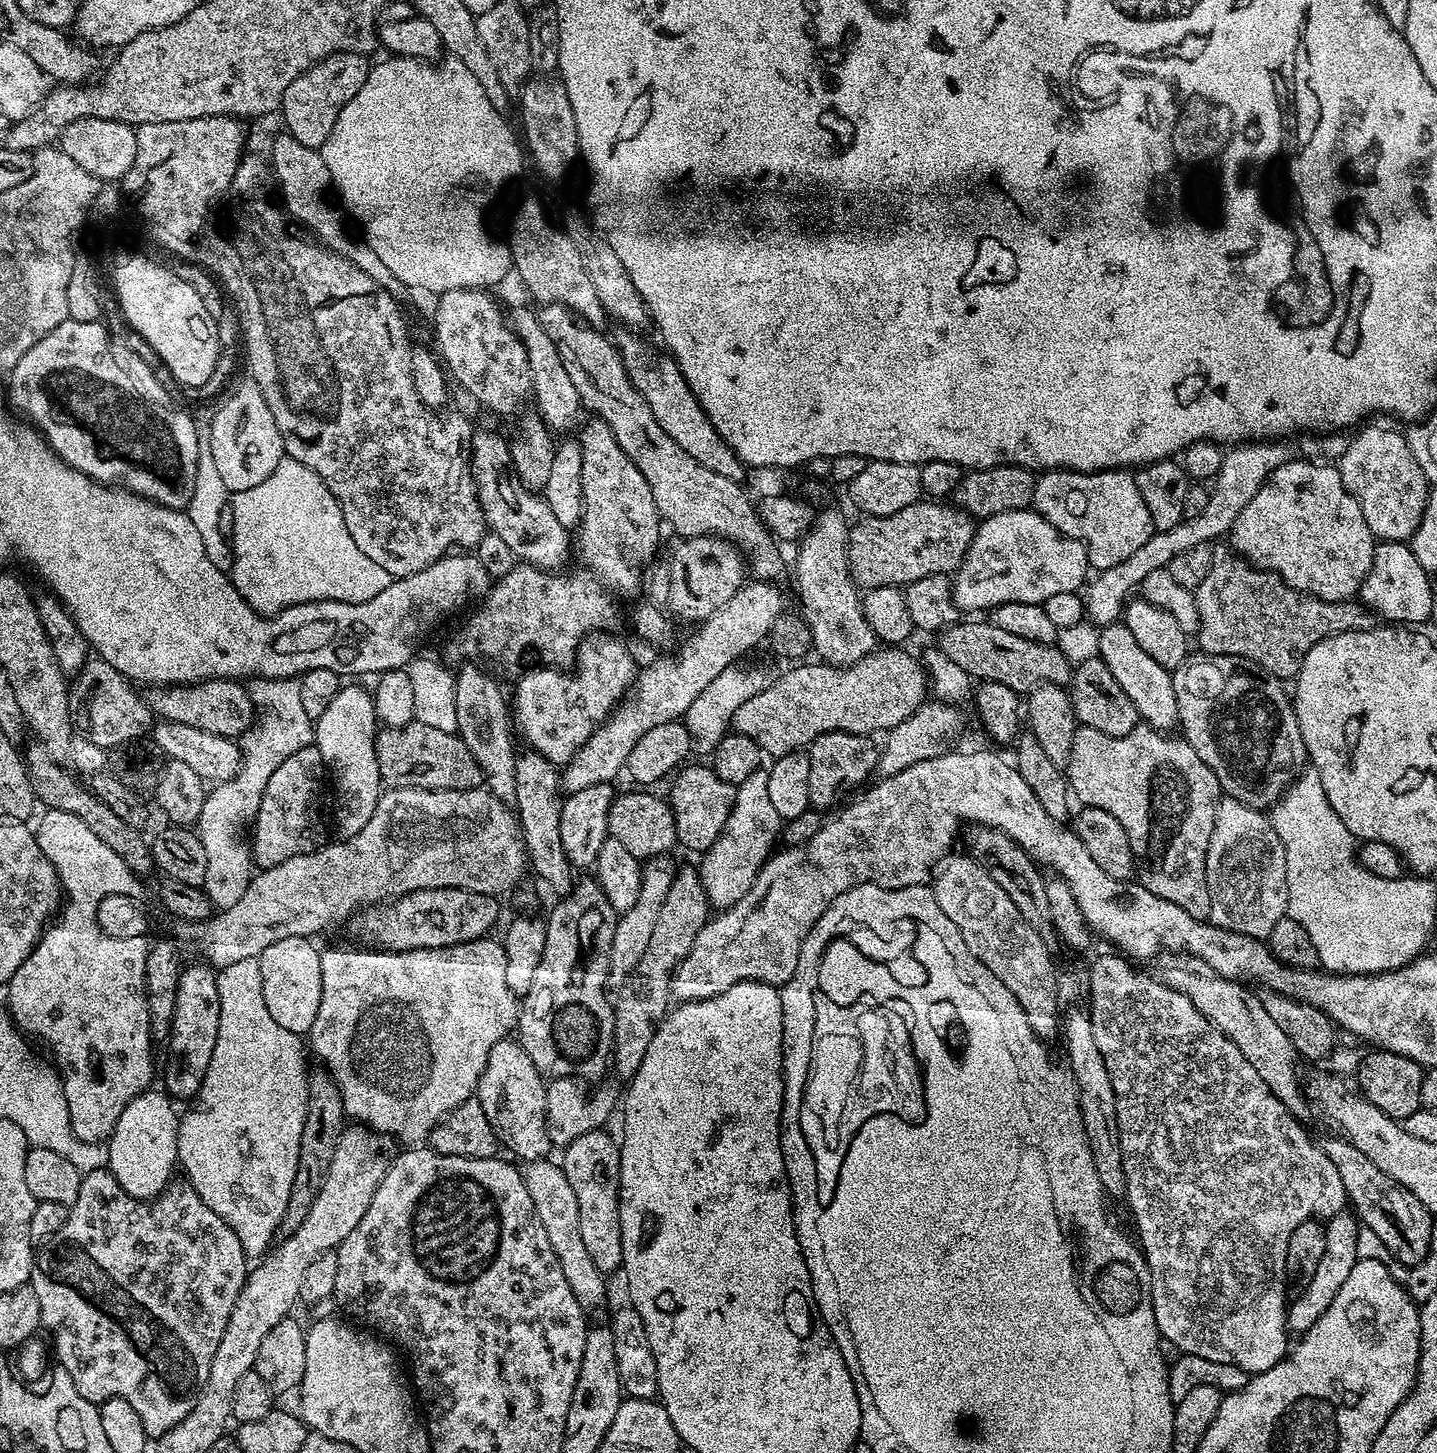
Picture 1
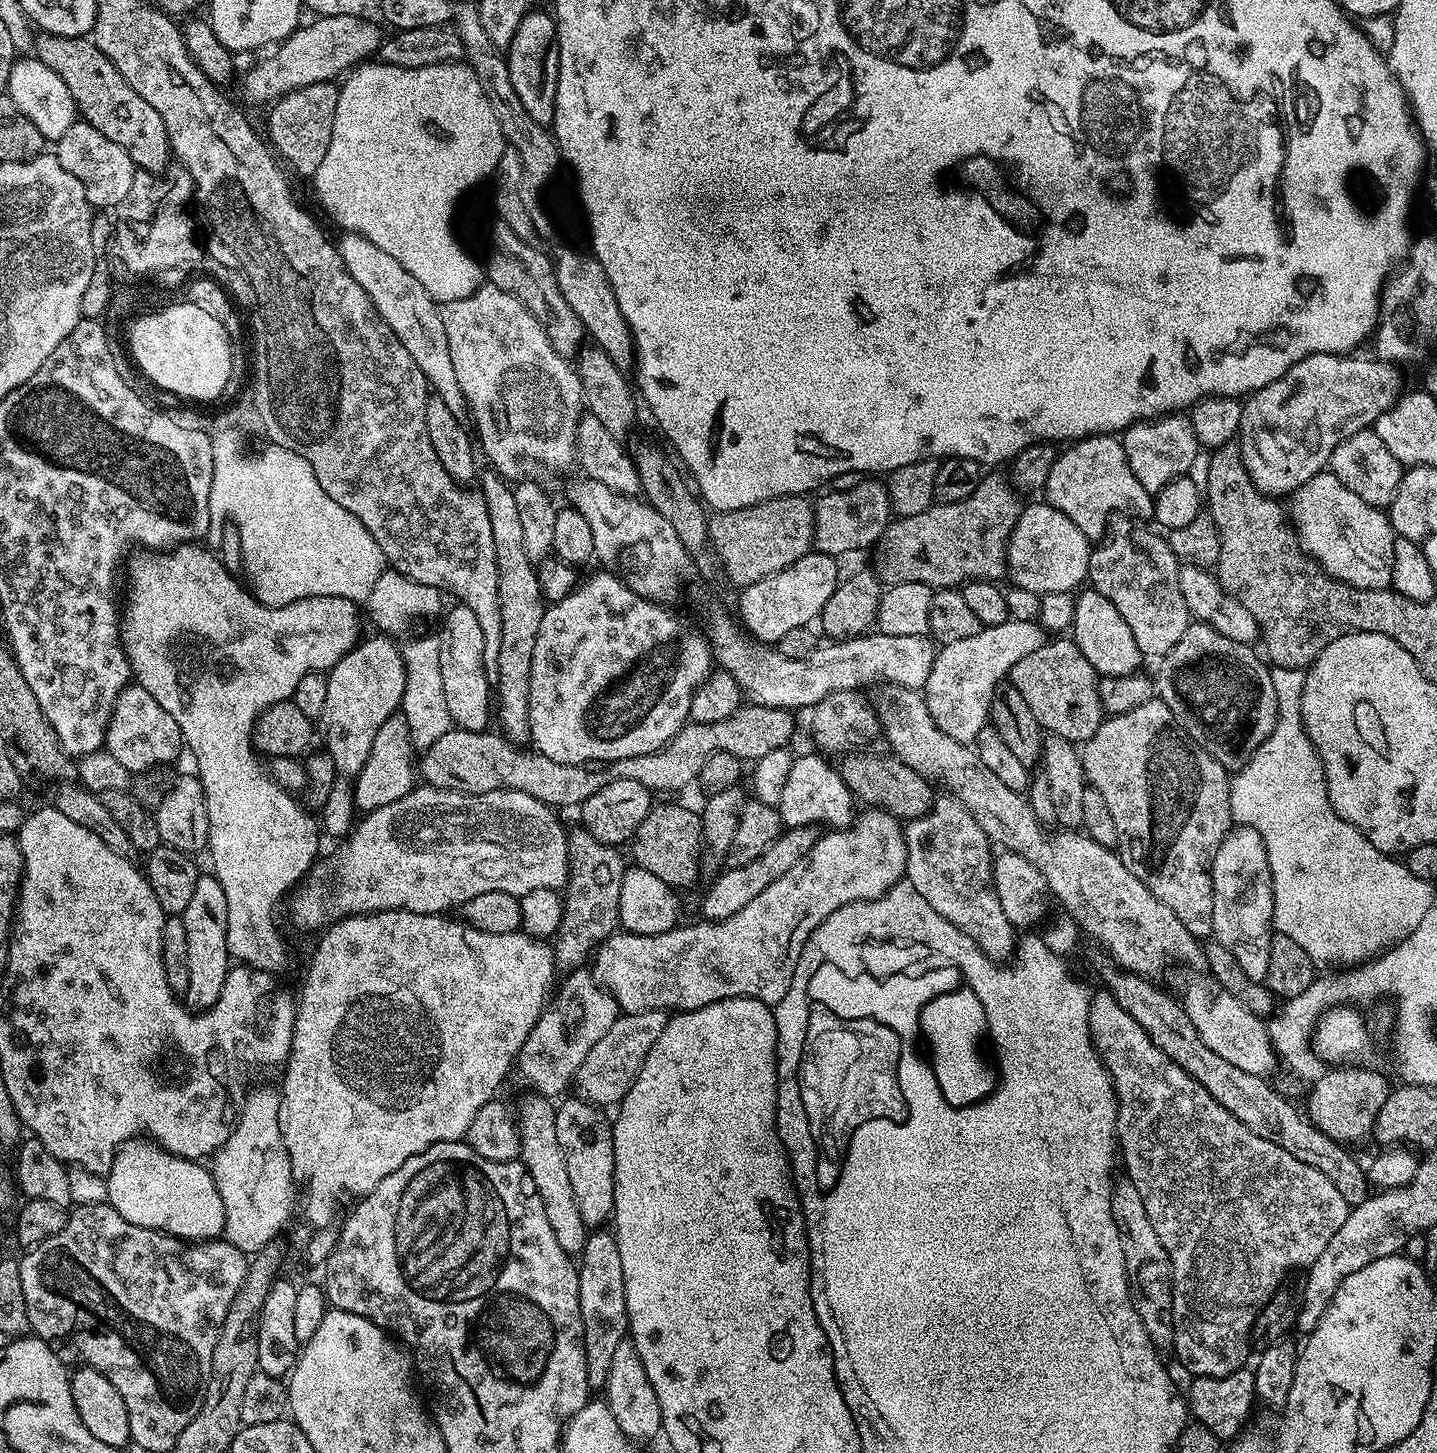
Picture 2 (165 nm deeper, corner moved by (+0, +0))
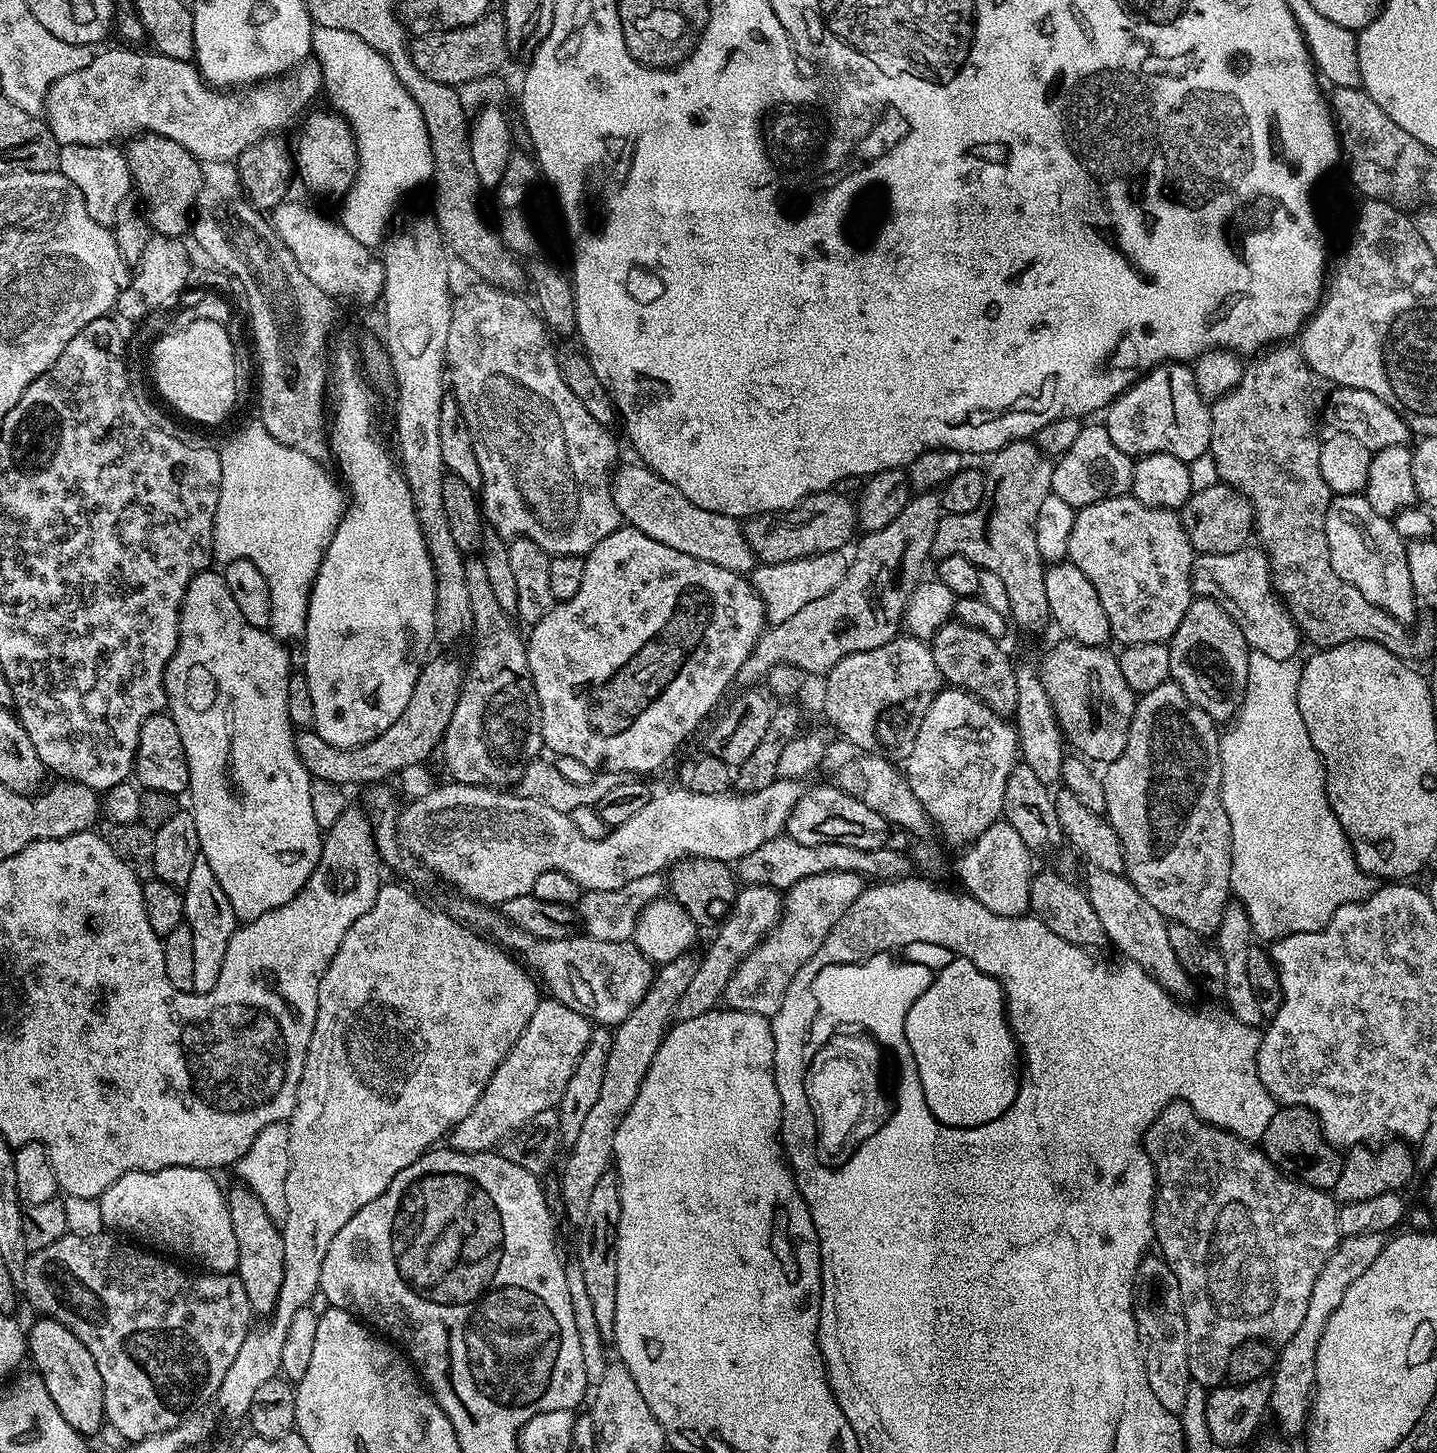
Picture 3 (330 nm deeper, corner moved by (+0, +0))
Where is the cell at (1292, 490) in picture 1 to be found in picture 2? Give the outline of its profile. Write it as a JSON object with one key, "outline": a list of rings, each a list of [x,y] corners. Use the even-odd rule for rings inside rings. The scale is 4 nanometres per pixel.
{"outline":[[[1325,470],[1290,497],[1290,523],[1300,537],[1300,547],[1320,563],[1326,574],[1355,588],[1388,588],[1392,583],[1396,533],[1381,509],[1370,506],[1346,490],[1342,482]]]}

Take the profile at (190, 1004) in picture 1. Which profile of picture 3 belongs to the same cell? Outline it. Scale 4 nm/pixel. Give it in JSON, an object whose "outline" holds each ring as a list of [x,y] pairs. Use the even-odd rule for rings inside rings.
{"outline":[[[204,856],[194,858],[190,878],[182,885],[184,893],[184,918],[194,934],[194,986],[193,992],[215,992],[216,983],[224,973],[224,959],[232,947],[232,936],[236,933],[238,921],[226,890],[222,890],[210,862]]]}

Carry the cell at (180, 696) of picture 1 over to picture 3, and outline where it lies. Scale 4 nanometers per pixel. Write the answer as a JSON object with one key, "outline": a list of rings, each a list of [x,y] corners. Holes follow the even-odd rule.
{"outline":[[[433,655],[420,669],[420,677],[417,678],[414,686],[414,694],[410,698],[406,710],[402,710],[402,714],[398,714],[398,722],[394,722],[394,726],[390,726],[390,730],[382,730],[382,734],[378,734],[378,738],[374,738],[362,746],[343,748],[342,746],[330,746],[330,742],[326,742],[326,738],[319,736],[315,730],[297,731],[296,749],[309,774],[317,780],[325,780],[341,786],[349,786],[348,784],[376,786],[387,781],[384,780],[387,776],[392,776],[395,772],[404,772],[407,768],[422,763],[435,748],[437,751],[444,739],[446,726],[450,726],[450,718],[454,718],[454,706],[458,706],[458,694],[460,685],[464,682],[466,668],[463,663],[460,665],[452,656],[435,656]]]}

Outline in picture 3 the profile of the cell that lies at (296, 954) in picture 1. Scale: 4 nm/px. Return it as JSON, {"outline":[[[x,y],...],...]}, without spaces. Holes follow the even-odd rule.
{"outline":[[[209,570],[199,572],[190,582],[180,603],[180,645],[174,650],[170,662],[164,671],[164,689],[168,695],[166,705],[167,715],[171,716],[174,726],[178,726],[178,734],[182,738],[182,746],[186,750],[188,763],[188,790],[187,795],[192,796],[190,811],[196,829],[200,854],[210,862],[210,870],[218,877],[222,890],[226,890],[226,898],[230,898],[230,906],[234,906],[237,921],[247,922],[266,914],[266,910],[274,910],[290,898],[294,898],[302,890],[302,886],[310,878],[314,866],[320,857],[322,843],[322,830],[314,818],[313,803],[310,802],[311,786],[314,778],[306,770],[302,758],[296,749],[296,732],[290,718],[290,710],[286,710],[286,690],[294,671],[292,656],[288,653],[289,645],[285,641],[276,639],[268,628],[259,628],[246,622],[242,613],[234,602],[233,595],[219,571]]]}

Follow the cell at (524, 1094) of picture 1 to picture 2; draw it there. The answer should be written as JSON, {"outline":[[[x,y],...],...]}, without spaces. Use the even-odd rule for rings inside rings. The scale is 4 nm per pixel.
{"outline":[[[532,1094],[529,1097],[528,1113],[520,1120],[519,1163],[528,1169],[530,1178],[542,1198],[542,1210],[546,1210],[550,1230],[554,1230],[558,1246],[562,1246],[562,1250],[570,1254],[579,1254],[584,1249],[590,1230],[582,1222],[582,1214],[578,1214],[578,1202],[574,1202],[574,1189],[570,1182],[570,1174],[566,1170],[566,1154],[562,1146],[558,1146],[556,1108],[551,1099],[539,1094]]]}

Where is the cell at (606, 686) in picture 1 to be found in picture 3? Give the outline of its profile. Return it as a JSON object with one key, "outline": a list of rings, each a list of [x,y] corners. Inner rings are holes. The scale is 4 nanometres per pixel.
{"outline":[[[621,526],[615,528],[610,534],[606,534],[606,538],[602,538],[602,542],[598,542],[598,546],[594,546],[583,557],[584,569],[582,570],[582,586],[578,586],[578,594],[574,594],[574,598],[562,600],[553,604],[551,610],[542,617],[537,624],[531,625],[530,631],[527,633],[526,643],[528,645],[528,661],[530,662],[530,674],[534,682],[534,690],[538,694],[538,706],[542,710],[542,738],[544,739],[544,748],[547,751],[557,752],[560,756],[565,756],[568,760],[577,760],[584,768],[589,768],[589,773],[599,774],[602,772],[623,772],[631,774],[631,772],[652,772],[655,768],[660,768],[672,755],[676,752],[676,747],[707,718],[713,715],[712,707],[719,702],[724,696],[724,691],[728,687],[733,687],[738,670],[742,670],[742,662],[746,662],[746,658],[750,658],[750,654],[754,650],[754,646],[758,642],[758,638],[766,631],[766,617],[764,615],[764,603],[760,595],[756,593],[756,588],[752,585],[751,579],[747,575],[731,572],[722,566],[714,566],[710,562],[702,562],[702,558],[690,558],[690,554],[682,554],[682,550],[670,550],[670,546],[662,546],[662,542],[654,542],[654,538],[646,538],[646,534],[642,534],[642,530]]]}

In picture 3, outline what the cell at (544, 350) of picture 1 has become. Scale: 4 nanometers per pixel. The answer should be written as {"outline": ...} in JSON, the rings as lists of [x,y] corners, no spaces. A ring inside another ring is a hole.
{"outline":[[[639,462],[621,463],[612,473],[612,497],[614,506],[618,506],[621,521],[627,527],[642,530],[646,538],[654,538],[654,542],[662,542],[662,546],[670,546],[670,550],[682,550],[682,554],[690,554],[690,558],[702,558],[702,562],[710,562],[714,566],[722,566],[731,572],[751,573],[758,561],[750,550],[744,537],[741,521],[734,516],[718,514],[714,510],[702,510],[702,506],[694,506],[678,486],[666,482],[657,472],[651,472]]]}

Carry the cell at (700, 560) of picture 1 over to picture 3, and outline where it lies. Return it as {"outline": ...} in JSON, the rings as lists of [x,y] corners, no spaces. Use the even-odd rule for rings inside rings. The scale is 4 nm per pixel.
{"outline":[[[831,490],[813,492],[786,512],[770,512],[751,517],[743,529],[746,542],[757,561],[777,564],[801,560],[807,556],[841,551],[845,547],[843,544],[852,535],[857,535],[856,506],[851,496],[836,494]]]}

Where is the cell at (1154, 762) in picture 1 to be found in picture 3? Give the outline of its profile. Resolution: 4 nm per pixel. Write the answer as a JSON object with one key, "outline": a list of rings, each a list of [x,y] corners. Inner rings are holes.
{"outline":[[[1171,682],[1162,686],[1154,686],[1154,690],[1143,693],[1137,699],[1136,709],[1132,715],[1130,730],[1126,738],[1126,750],[1122,750],[1122,754],[1118,754],[1115,762],[1107,765],[1102,772],[1104,793],[1106,794],[1104,812],[1108,823],[1111,824],[1120,839],[1120,845],[1124,851],[1124,871],[1127,880],[1136,887],[1138,894],[1142,894],[1142,898],[1146,898],[1146,902],[1150,902],[1150,906],[1154,906],[1154,910],[1158,910],[1158,914],[1164,916],[1165,920],[1186,926],[1189,930],[1194,930],[1199,936],[1205,938],[1215,937],[1216,932],[1222,926],[1222,914],[1228,909],[1232,890],[1230,882],[1230,866],[1232,865],[1230,818],[1226,818],[1226,810],[1222,806],[1220,797],[1220,779],[1222,778],[1220,737],[1217,721],[1212,720],[1210,714],[1206,714],[1206,710],[1198,710],[1198,706],[1194,706],[1190,702],[1190,698],[1186,698],[1186,694],[1182,694],[1180,687]]]}

